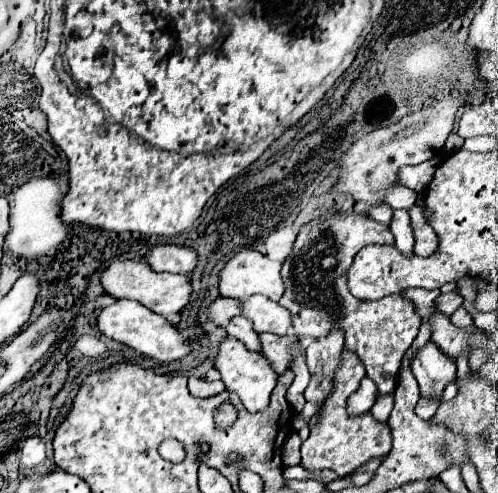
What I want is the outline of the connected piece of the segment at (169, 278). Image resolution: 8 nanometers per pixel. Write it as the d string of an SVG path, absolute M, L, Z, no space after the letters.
M113 261L107 269L101 271L101 287L105 295L117 297L117 299L133 299L137 303L143 303L153 313L169 317L179 313L183 307L189 305L189 279L185 275L173 275L173 273L155 273L145 265L143 261Z

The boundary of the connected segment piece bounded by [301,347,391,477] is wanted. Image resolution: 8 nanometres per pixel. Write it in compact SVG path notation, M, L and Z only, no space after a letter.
M345 351L339 357L337 367L337 379L335 389L331 391L329 399L325 401L325 407L321 407L321 419L317 419L317 413L309 419L309 437L301 445L301 465L309 469L331 469L339 477L349 475L355 467L367 463L373 457L381 457L389 453L391 447L391 431L387 423L377 421L371 411L363 415L349 415L347 411L347 399L359 389L361 379L365 377L365 367L361 367L357 355L351 351Z

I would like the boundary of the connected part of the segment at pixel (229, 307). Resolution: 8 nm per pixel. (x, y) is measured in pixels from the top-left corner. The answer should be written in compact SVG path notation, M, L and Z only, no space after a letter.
M217 297L207 305L207 317L215 325L225 325L229 319L233 319L237 315L239 315L239 309L237 309L235 301L231 301L227 297Z

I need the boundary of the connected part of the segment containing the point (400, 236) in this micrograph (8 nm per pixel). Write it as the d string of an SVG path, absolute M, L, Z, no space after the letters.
M395 209L393 219L389 223L389 229L391 229L393 237L395 237L395 247L401 253L411 255L413 253L413 231L409 227L409 215L405 211Z

